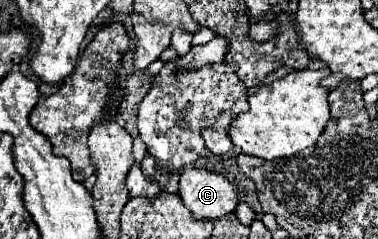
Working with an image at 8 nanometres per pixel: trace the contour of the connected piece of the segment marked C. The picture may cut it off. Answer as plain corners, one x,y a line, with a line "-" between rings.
185,168
179,178
179,196
195,220
215,220
231,214
239,202
235,186
209,170

